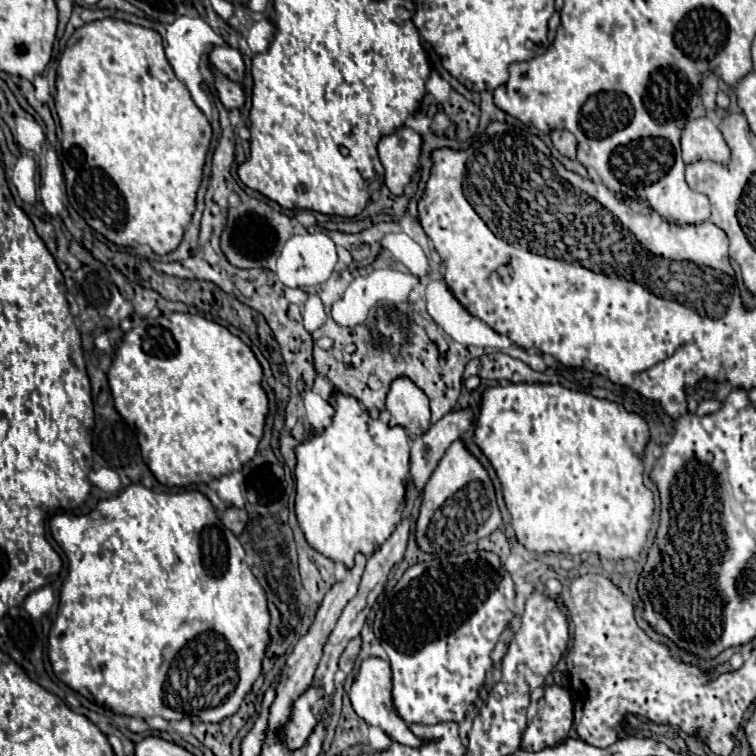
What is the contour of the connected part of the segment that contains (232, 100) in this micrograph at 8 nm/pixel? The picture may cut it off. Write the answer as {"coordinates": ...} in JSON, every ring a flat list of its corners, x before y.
{"coordinates":[[214,72,214,78,216,78,216,90,218,90,218,98,222,100,222,104,226,106,226,110,232,110,232,108,242,108,244,106,244,92,240,88,240,84,228,80,224,74,220,72]]}

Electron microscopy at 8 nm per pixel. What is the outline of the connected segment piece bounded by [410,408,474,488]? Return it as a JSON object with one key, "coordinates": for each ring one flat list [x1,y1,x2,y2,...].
{"coordinates":[[470,408,448,412,430,430,412,440,410,450,410,474,418,488,422,488,438,466,440,458,448,450,448,446,458,440,464,432,470,430,474,422,474,412]]}

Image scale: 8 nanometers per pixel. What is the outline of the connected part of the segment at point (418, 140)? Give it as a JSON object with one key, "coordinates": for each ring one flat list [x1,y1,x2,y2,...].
{"coordinates":[[398,128,378,144,380,162,386,170,386,186,394,196,402,196,404,186,418,170,422,150,422,136,412,128]]}

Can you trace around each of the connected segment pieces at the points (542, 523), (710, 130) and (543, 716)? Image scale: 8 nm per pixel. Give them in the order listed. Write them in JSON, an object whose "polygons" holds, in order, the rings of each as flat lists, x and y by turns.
{"polygons":[[[502,384,502,386,494,386,488,388,482,396,482,406,480,406,480,416,476,420,476,430,474,430,474,442,482,448,482,452,488,456,490,464,494,466,500,482,502,482,502,490,504,490,504,500,506,500,506,508,510,512,512,518,512,528,516,532,518,542,530,550,530,552,564,552,564,554,582,554,582,552,596,552,602,558,608,560,622,560,622,558,630,558,636,560,642,554,642,548,648,540,648,532,652,528,652,516,654,516,654,494,652,490,648,490,644,486,642,474,644,474,644,448,650,440,650,432,648,432,648,424,646,420,636,414,636,412,628,412,624,410,624,406,610,402,610,400,600,400,594,398,592,394,584,394,584,392,576,392,576,390,568,390,560,384]],[[708,116,688,120,682,132,682,158,686,164,698,160,710,160,716,164,730,162,730,148,718,126]],[[556,684,548,686,538,702,538,714,532,718,522,736,522,748,536,752,540,748,558,744,560,740,568,738,572,720,570,694]]]}

